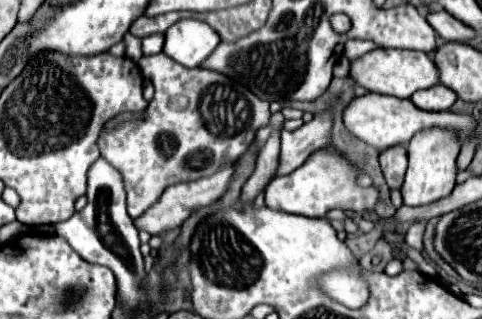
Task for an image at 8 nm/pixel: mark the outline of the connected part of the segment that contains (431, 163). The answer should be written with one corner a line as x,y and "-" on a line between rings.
422,130
408,144
408,172
402,184
402,198
406,206
432,204
448,196
456,186
456,158
460,152
460,142
450,130

